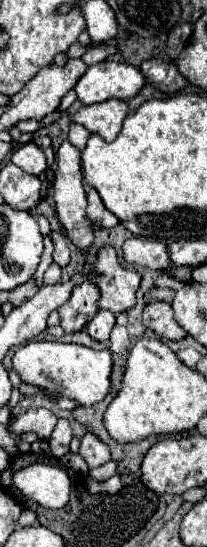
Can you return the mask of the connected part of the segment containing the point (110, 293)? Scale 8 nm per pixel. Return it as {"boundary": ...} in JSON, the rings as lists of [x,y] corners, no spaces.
{"boundary":[[[103,245],[97,251],[95,261],[87,261],[83,271],[101,291],[99,309],[121,313],[135,305],[135,291],[139,289],[141,275],[135,269],[119,265],[117,253],[111,245]]]}

